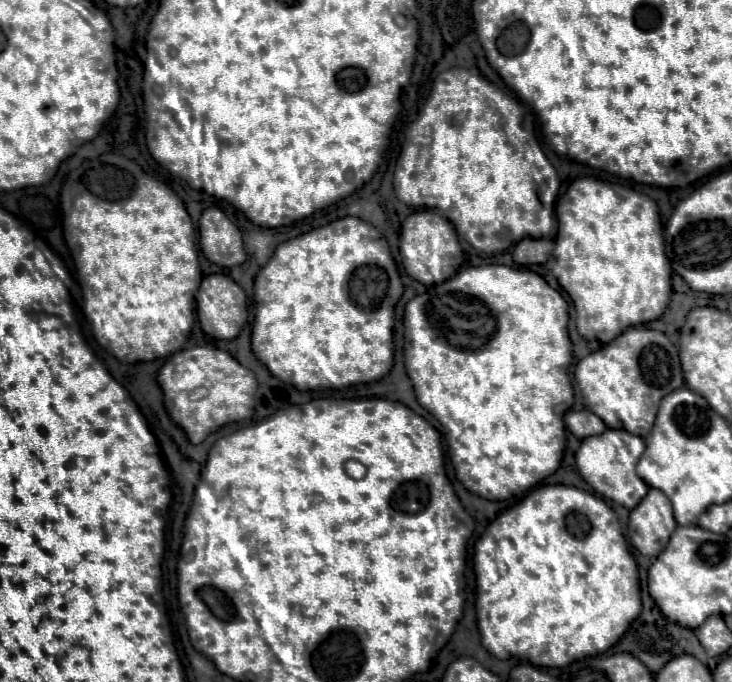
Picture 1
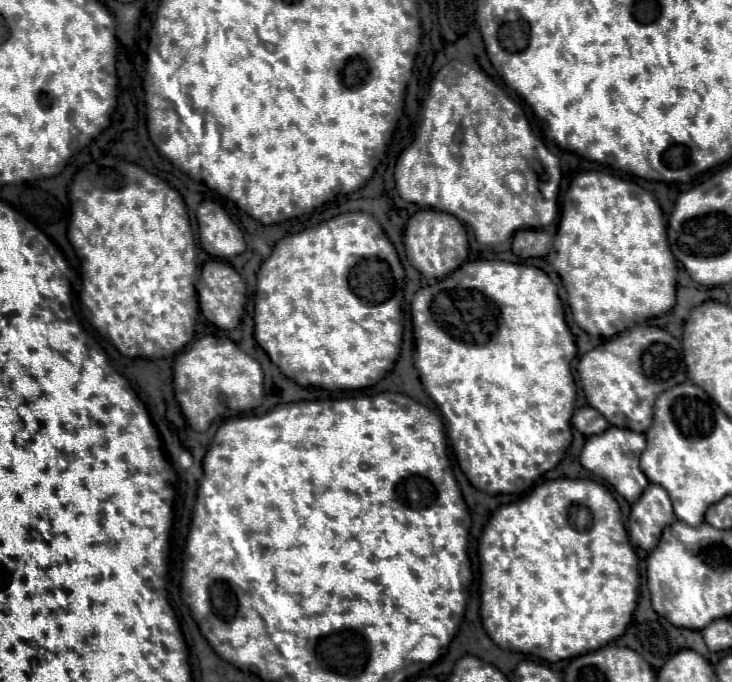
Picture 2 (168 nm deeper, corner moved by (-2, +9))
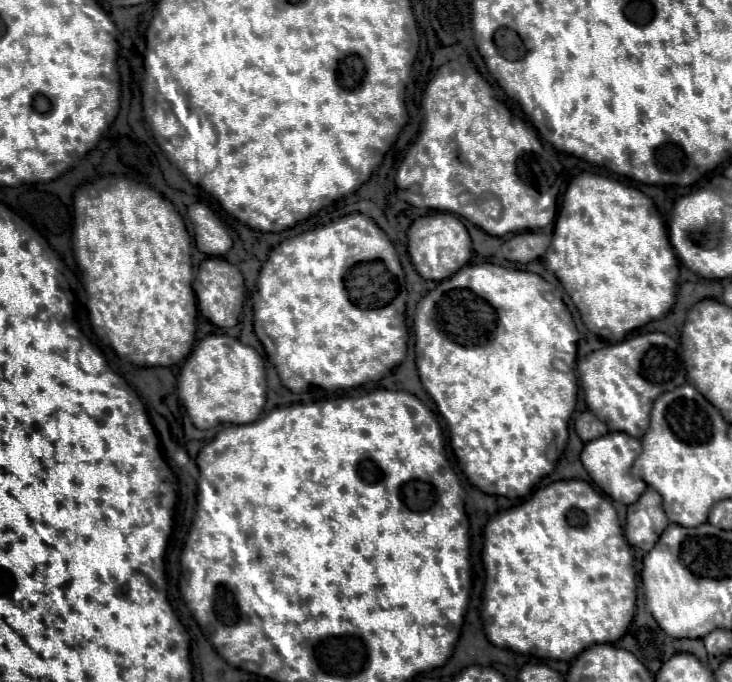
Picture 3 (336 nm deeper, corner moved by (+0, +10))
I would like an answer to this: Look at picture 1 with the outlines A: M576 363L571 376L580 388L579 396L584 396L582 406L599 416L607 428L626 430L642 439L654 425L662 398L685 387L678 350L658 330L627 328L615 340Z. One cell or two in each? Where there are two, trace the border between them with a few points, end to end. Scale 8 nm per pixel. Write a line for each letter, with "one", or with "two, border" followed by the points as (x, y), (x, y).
A: one

